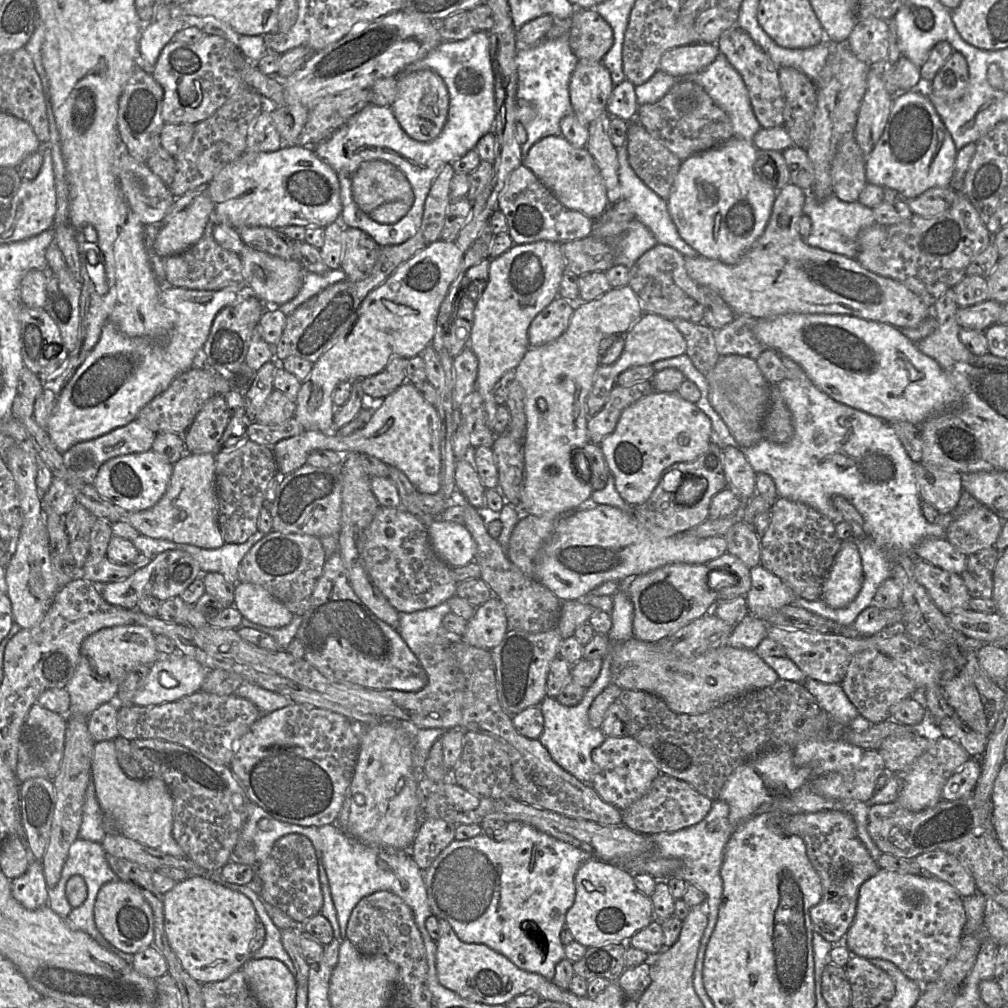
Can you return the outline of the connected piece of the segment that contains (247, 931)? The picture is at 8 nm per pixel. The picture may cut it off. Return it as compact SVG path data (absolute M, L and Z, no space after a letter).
M190 876L163 895L164 931L183 969L200 984L227 979L252 954L250 943L258 922L251 900L209 876Z

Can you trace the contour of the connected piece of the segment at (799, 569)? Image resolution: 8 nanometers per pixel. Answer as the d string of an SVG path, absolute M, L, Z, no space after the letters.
M777 497L770 510L772 513L771 524L766 532L760 535L760 564L781 578L794 591L797 597L802 597L809 601L821 599L823 584L842 544L842 540L839 539L836 533L836 524L811 506L783 497Z

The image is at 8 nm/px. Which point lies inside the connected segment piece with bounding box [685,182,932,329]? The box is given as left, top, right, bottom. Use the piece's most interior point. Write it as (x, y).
(780, 274)

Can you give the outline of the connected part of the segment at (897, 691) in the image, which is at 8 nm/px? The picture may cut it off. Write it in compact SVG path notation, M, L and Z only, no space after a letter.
M867 649L853 656L840 685L859 714L871 724L889 720L892 706L913 696L918 690L901 666L875 649Z

